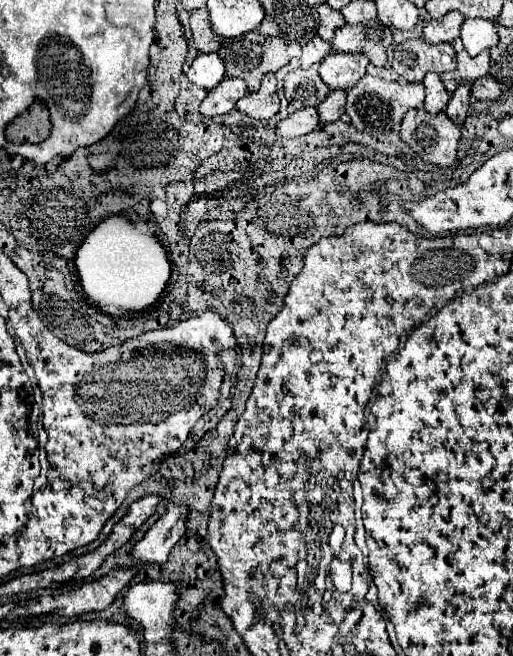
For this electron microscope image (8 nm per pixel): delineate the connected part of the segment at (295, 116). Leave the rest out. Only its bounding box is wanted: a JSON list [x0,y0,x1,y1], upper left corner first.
[277,108,319,138]

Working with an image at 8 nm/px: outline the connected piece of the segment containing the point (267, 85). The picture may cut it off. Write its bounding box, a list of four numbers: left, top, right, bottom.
[237,74,279,118]

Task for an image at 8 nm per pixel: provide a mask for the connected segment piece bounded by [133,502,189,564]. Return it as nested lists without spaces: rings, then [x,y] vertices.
[[[167,504],[167,512],[153,524],[153,528],[133,548],[133,556],[141,562],[165,562],[173,546],[187,530],[189,508],[185,504]]]

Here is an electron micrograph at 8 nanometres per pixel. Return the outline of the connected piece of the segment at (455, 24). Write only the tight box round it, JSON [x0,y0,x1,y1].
[423,12,465,44]

